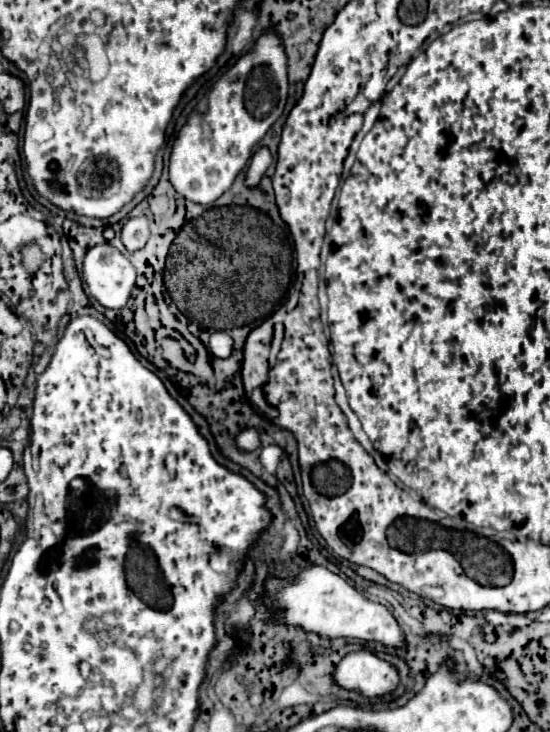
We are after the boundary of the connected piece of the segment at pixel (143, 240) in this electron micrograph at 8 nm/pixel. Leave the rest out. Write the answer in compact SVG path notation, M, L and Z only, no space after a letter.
M129 218L123 226L121 240L129 252L137 252L147 244L149 234L149 222L145 218Z

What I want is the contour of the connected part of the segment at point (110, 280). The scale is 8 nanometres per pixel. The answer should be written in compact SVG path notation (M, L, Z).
M101 244L89 248L83 262L83 280L101 306L121 310L131 298L135 268L117 248Z

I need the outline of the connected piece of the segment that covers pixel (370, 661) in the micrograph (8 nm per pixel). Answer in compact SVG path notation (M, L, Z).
M367 648L349 652L335 666L333 680L337 686L345 690L355 690L367 698L389 696L397 690L401 682L399 670Z

